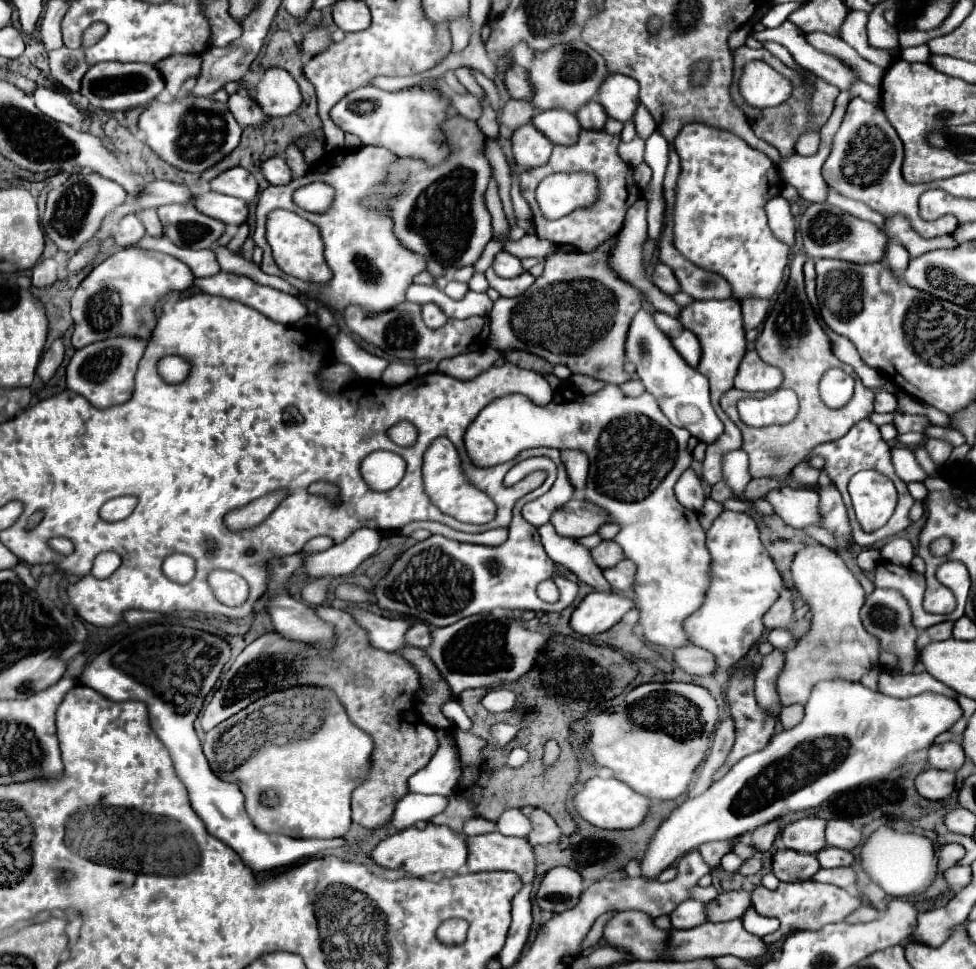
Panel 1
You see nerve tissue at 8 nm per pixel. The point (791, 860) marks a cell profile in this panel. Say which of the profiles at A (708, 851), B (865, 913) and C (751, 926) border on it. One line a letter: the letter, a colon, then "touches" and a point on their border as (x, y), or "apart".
A: apart
B: apart
C: apart

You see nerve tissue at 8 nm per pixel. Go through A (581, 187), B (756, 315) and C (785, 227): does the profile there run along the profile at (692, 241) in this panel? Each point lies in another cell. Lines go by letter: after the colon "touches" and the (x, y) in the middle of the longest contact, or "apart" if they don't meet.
A: apart
B: touches (754, 298)
C: touches (770, 226)

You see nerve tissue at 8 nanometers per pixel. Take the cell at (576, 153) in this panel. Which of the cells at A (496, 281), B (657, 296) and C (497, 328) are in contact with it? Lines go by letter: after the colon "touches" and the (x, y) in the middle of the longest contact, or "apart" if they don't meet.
A: apart
B: touches (625, 214)
C: touches (595, 247)

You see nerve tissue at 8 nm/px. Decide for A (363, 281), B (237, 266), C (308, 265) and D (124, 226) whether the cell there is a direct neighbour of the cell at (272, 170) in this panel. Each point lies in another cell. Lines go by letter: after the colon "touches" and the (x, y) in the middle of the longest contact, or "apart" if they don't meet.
A: touches (282, 184)
B: apart
C: apart
D: apart

